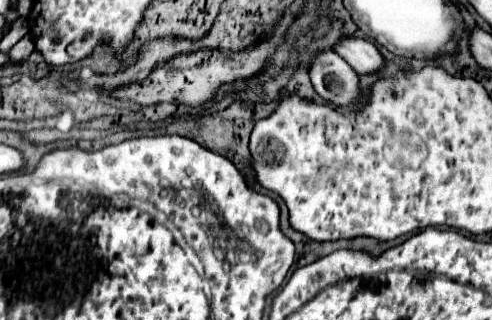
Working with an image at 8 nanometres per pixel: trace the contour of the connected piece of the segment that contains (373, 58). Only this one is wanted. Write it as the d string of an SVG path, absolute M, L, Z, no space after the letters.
M346 37L336 47L336 53L344 57L358 75L374 75L386 67L386 59L378 51L378 47L366 39Z

